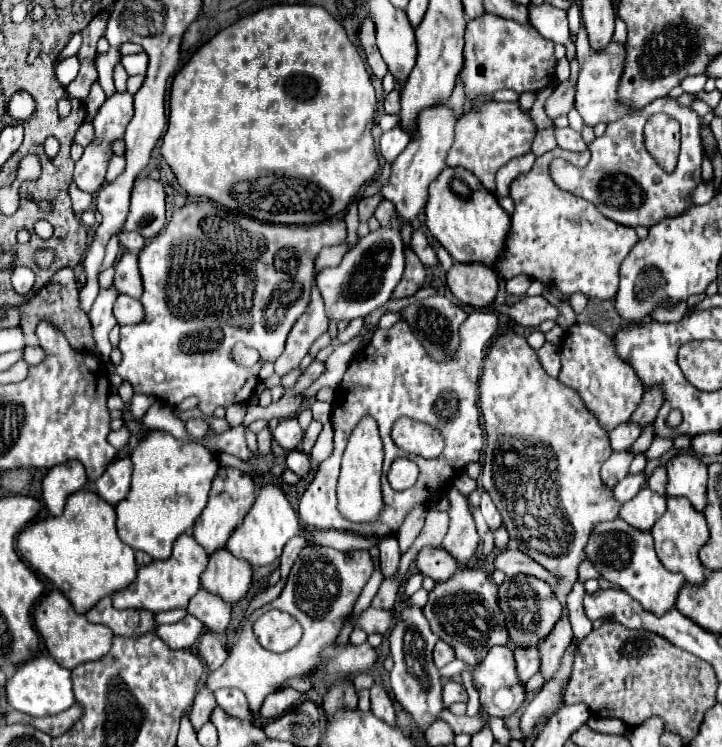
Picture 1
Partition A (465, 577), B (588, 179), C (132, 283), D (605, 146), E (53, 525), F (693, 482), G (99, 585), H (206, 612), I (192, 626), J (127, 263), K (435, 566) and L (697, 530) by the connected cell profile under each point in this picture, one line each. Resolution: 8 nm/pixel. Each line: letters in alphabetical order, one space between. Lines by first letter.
A
B D
C J
E G
F
H
I
K
L

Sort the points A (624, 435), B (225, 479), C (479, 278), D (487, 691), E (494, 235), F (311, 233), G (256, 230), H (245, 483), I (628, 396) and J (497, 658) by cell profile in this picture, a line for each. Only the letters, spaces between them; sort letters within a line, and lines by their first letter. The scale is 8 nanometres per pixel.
A
B H
C
D J
E
F G
I

